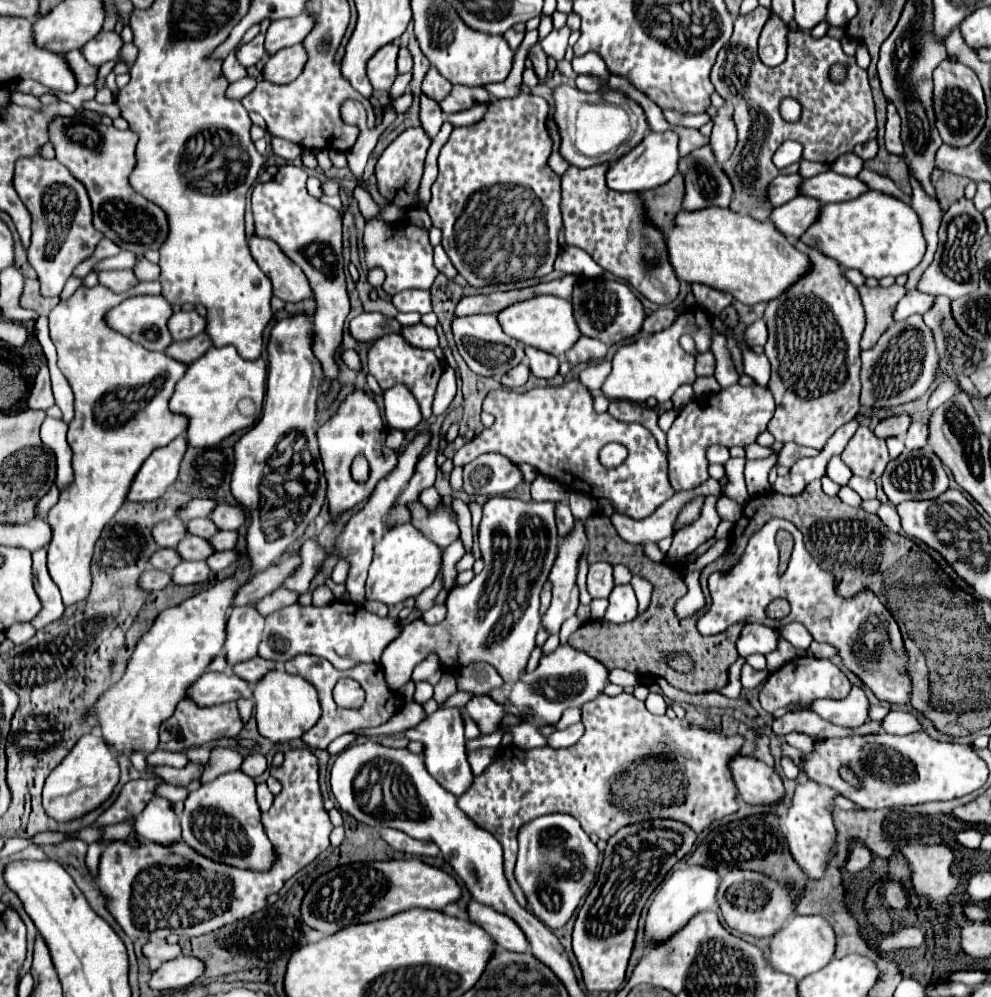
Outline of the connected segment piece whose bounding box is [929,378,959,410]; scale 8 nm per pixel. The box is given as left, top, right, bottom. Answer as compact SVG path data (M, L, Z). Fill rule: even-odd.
M941 380L941 384L931 392L929 396L929 410L935 410L937 406L941 406L947 398L951 398L951 394L955 394L955 390L959 390L951 380Z

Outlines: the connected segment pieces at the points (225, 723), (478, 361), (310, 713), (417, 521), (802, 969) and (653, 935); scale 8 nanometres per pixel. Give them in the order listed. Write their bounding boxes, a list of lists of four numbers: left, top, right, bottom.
[[159,698,243,752],[451,314,523,378],[253,670,321,742],[407,502,459,548],[767,916,835,980],[645,866,719,946]]

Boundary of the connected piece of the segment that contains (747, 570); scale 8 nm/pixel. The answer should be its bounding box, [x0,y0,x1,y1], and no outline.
[697,520,911,706]

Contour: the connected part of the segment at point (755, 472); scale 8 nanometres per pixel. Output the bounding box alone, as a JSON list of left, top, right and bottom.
[745,452,775,496]

